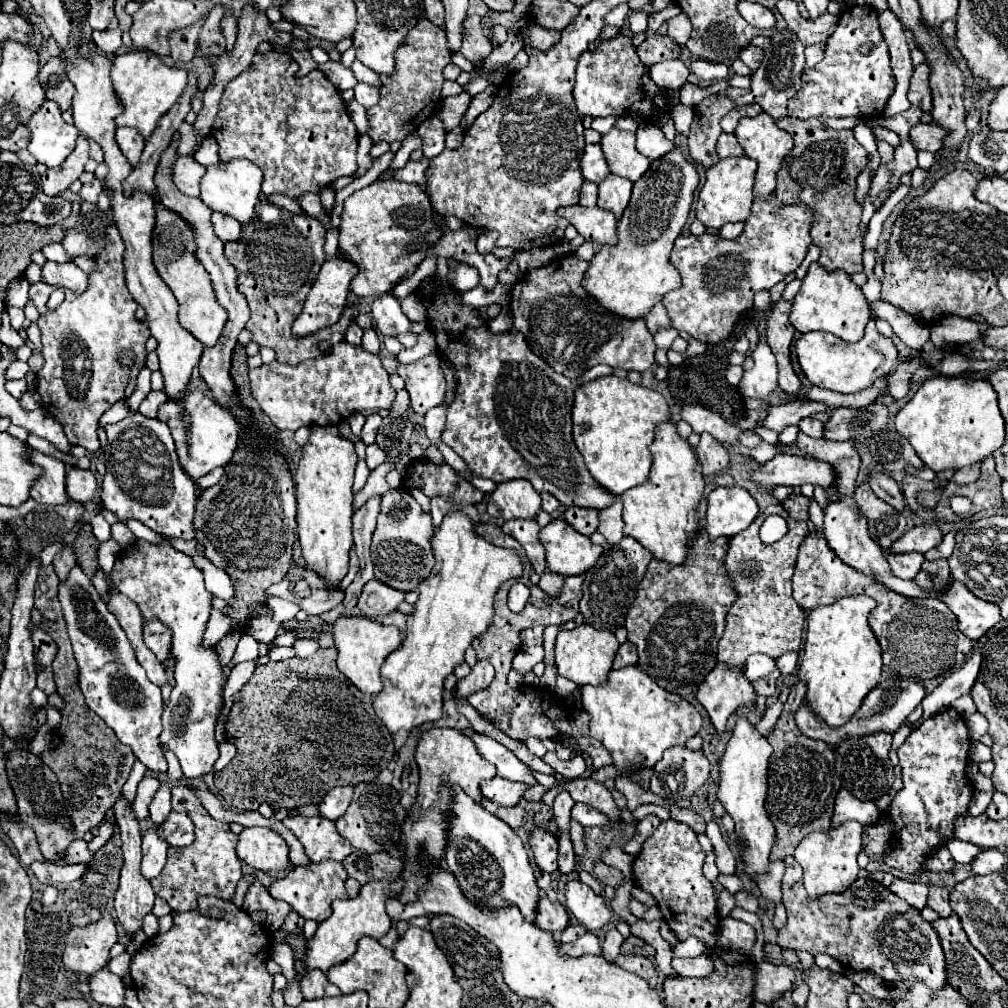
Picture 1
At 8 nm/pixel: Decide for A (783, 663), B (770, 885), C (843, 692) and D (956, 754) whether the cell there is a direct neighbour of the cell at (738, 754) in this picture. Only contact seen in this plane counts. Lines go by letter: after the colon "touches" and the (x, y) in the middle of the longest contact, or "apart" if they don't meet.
A: apart
B: touches (761, 873)
C: apart
D: apart

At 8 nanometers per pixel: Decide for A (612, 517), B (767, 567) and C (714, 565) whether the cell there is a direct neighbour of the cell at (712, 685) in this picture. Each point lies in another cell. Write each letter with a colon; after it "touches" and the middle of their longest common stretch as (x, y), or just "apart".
A: apart
B: touches (729, 664)
C: touches (704, 677)

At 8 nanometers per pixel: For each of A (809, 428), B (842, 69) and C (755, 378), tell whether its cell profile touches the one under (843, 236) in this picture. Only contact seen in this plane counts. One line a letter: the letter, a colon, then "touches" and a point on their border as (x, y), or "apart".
A: apart
B: touches (801, 118)
C: apart

